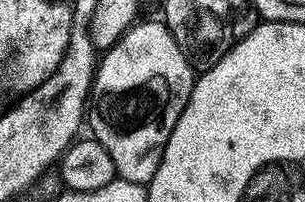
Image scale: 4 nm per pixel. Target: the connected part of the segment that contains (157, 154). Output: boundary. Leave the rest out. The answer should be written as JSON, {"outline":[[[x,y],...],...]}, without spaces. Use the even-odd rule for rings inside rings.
{"outline":[[[139,21],[135,23],[129,31],[123,33],[118,43],[115,43],[113,47],[109,48],[109,50],[101,56],[98,64],[98,72],[94,74],[94,84],[90,87],[90,97],[88,100],[88,131],[90,127],[89,134],[100,145],[104,145],[108,157],[112,157],[112,165],[114,166],[114,173],[117,178],[143,185],[150,184],[152,177],[156,173],[156,169],[162,160],[162,154],[166,148],[168,137],[172,133],[172,129],[176,125],[180,113],[188,105],[188,97],[194,88],[195,78],[196,72],[194,68],[190,66],[188,57],[184,57],[180,45],[176,45],[176,37],[172,37],[172,33],[166,27],[165,22],[162,21],[158,21],[158,23],[145,23],[145,21]]]}

